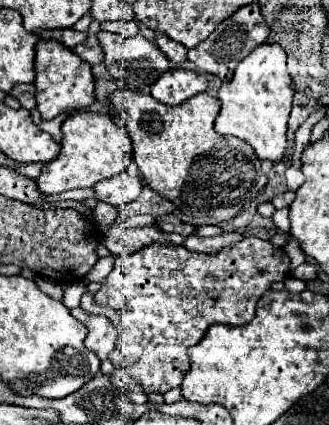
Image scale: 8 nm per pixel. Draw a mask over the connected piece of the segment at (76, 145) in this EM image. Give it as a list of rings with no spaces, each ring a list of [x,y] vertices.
[[[73,111],[65,119],[61,129],[61,153],[57,159],[43,167],[37,179],[37,189],[45,195],[57,195],[79,187],[95,187],[95,183],[99,183],[101,179],[115,177],[117,173],[121,173],[133,159],[133,145],[127,130],[107,113]]]

